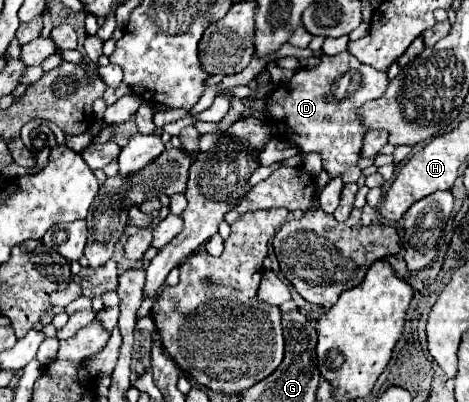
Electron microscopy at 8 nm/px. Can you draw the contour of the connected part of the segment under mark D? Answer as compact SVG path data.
M342 52L338 56L322 56L320 66L312 70L302 68L294 72L294 76L286 84L276 86L276 90L266 100L266 118L270 118L274 126L282 132L286 128L286 138L294 142L302 152L320 152L324 170L330 174L330 178L342 176L344 182L356 182L362 176L358 160L360 160L360 144L366 134L366 128L360 124L358 110L362 108L362 104L378 100L386 92L386 86L388 86L388 76L384 72L376 72L372 66L358 62L350 52Z

